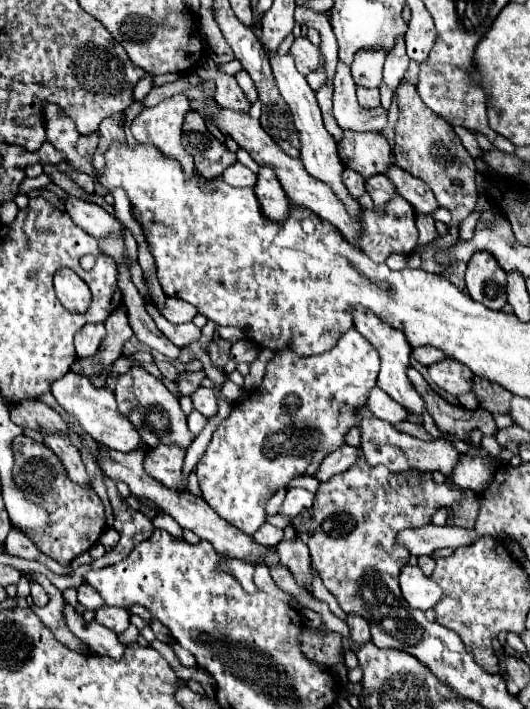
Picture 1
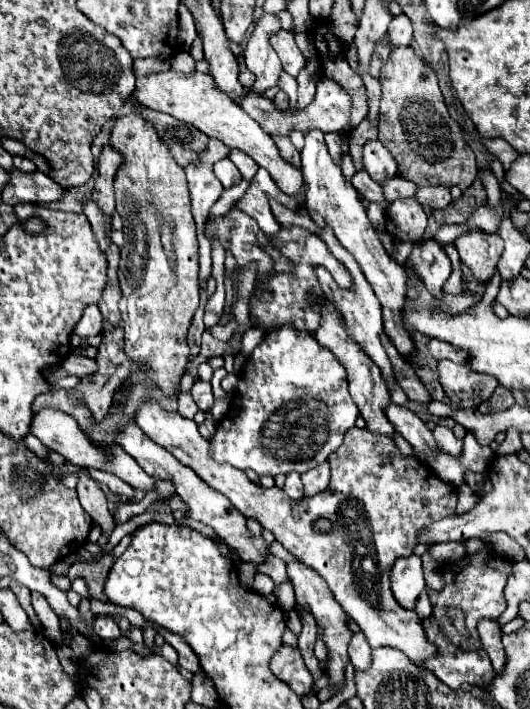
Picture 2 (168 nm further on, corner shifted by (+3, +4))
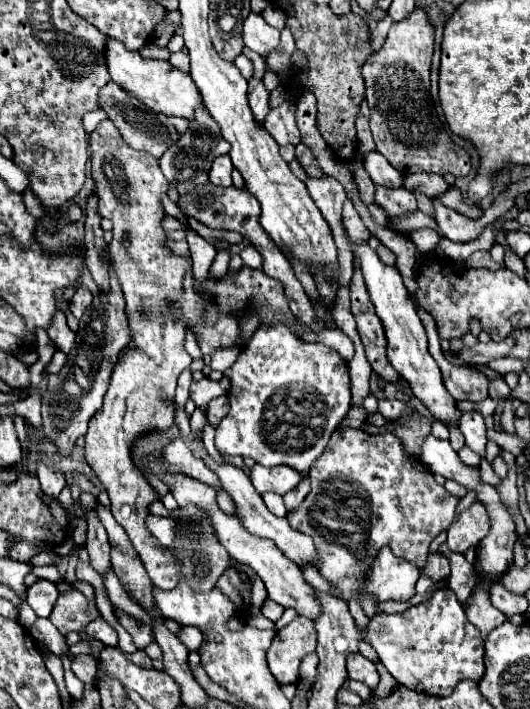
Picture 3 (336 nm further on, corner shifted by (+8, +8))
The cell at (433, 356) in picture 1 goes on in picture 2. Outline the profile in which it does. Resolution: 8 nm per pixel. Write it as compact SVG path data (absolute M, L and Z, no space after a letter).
M429 339L427 349L429 349L429 353L433 355L435 361L443 361L443 359L449 359L453 363L465 363L467 361L467 353L465 351L461 351L457 347L451 347L449 343L439 341L439 339Z

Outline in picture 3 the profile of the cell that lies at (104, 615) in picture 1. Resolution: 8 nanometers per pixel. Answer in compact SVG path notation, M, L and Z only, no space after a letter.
M102 617L100 619L94 619L92 623L88 623L86 635L90 639L96 639L96 641L104 643L106 647L116 647L118 645L118 633Z

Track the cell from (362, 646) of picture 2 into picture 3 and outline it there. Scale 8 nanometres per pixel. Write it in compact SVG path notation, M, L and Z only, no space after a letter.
M360 653L348 655L348 677L366 683L370 689L376 689L376 685L380 681L374 663L368 661L366 657L362 657Z

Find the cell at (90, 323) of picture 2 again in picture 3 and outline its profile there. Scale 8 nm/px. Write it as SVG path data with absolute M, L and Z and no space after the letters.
M78 287L74 297L70 299L69 310L76 319L80 319L80 315L90 307L90 303L92 303L92 293L84 287Z

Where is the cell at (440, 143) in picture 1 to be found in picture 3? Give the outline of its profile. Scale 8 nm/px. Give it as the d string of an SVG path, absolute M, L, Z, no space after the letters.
M416 7L408 19L394 23L390 33L374 55L362 67L366 81L366 101L370 107L370 129L376 149L404 175L412 173L452 173L468 175L470 157L444 131L430 95L430 61L434 47L434 27L422 7Z

